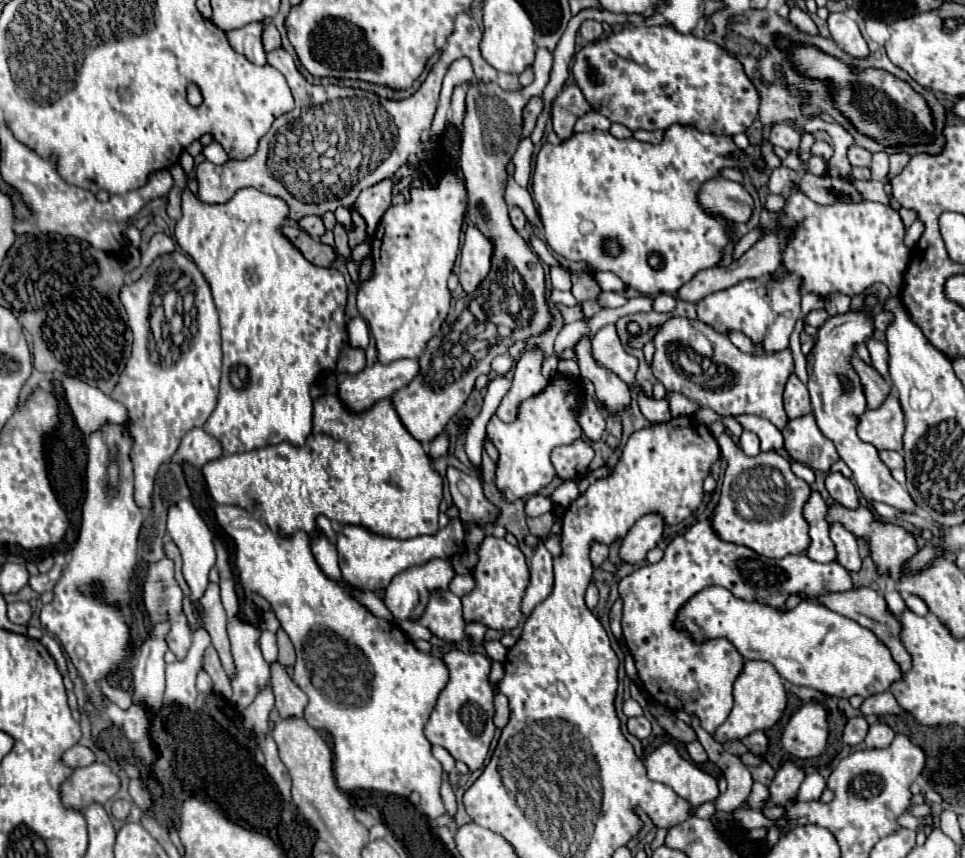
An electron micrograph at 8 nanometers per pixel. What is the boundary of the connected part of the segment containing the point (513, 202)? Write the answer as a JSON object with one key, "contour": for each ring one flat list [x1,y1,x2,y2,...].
{"contour":[[512,163,508,165,508,175,510,175,510,177,508,177,508,187,506,187,506,203,508,203,510,207,520,207,520,209,524,211,524,215,528,217,528,221,530,221,534,227,542,229,542,221,540,221,540,217,538,217,538,213,536,213,534,201,532,201,528,189,522,189,522,187,516,185,514,179,512,179]]}

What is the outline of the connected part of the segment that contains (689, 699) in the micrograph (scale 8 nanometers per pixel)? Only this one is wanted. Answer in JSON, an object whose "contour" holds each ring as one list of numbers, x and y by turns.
{"contour":[[700,521,700,523,692,525,684,535,674,537,666,545,664,557,658,563,654,563,654,565,648,563,648,565,636,569,632,575,626,575,620,581,620,597,624,599,622,631,624,631,626,645,632,653,632,657,634,657,634,663,636,663,636,671,638,671,638,679,640,679,640,683,638,683,640,691,648,699,656,701,658,705,664,705,664,707,674,709,674,711,684,711,690,717,698,717,700,727,704,731,708,731,710,735,726,721,726,717,732,711,732,687,734,687,734,681,740,677,746,659,724,637,698,643,692,637,690,631,680,631,676,627,676,617,678,617,678,611,698,591,712,587,712,585,720,585,720,587,728,589,738,599,764,603,772,609,776,609,776,605,784,605,788,595,800,595,804,601,816,603,820,595,844,593,844,591,854,589,850,573,844,567,840,567,836,561,824,565,824,563,810,561,804,553,782,557,778,561,766,559,766,557,754,553,752,549,746,549,742,545,734,545,734,543,726,543,726,541,718,539,716,533,710,529,710,521]]}

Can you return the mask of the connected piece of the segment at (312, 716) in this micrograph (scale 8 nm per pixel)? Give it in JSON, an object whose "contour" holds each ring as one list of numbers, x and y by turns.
{"contour":[[216,505,216,519,220,523,220,527,234,539,236,543,236,569,238,569,238,579,242,583,242,587,246,589,252,589,256,591,258,595,262,595,274,609,276,617,280,619,282,623,282,629,290,635,294,647,296,647,296,663,294,663,294,673,292,673,292,679,294,683,308,695,308,705,304,709,304,719,314,727,314,729,326,729,332,739,334,739,334,777,336,777,336,785,342,789,342,791,354,791,354,789,376,789,376,791,386,791,386,793,394,793,394,795,404,795,408,797,412,791,420,793,419,810,427,819,436,819,440,815,446,813,444,809,444,803,440,799,440,785,442,785,442,765,440,761,432,755,432,745,430,741,424,737,424,723,426,723,426,717,432,713,432,709,436,707,438,703,438,695,442,693,442,689,446,687,448,683,448,673,446,673,446,667,442,665,440,659,432,657,430,653,422,653,418,651,412,641,390,621,386,619,380,619,376,617,374,613,370,613,358,599,352,597,352,585,340,585,336,583,334,579,330,579,322,567,318,565,316,557,312,555,312,549,310,549,310,539,306,537,306,533,298,531,292,539,282,539,280,535,276,535,270,527,266,527,266,524,258,521,254,516,254,513,248,513,244,509,238,509,234,505]]}

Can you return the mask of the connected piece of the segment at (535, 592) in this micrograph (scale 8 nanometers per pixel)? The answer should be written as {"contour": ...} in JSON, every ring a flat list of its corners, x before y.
{"contour":[[538,545,530,561,530,583,522,599,522,613,530,615,532,609,548,597,552,589,552,555,544,545]]}

